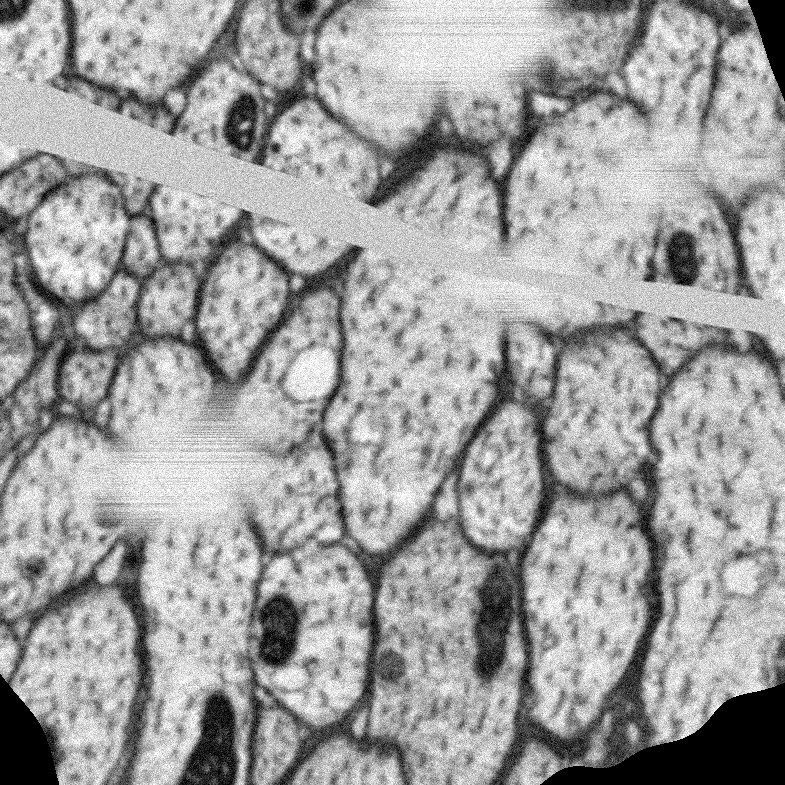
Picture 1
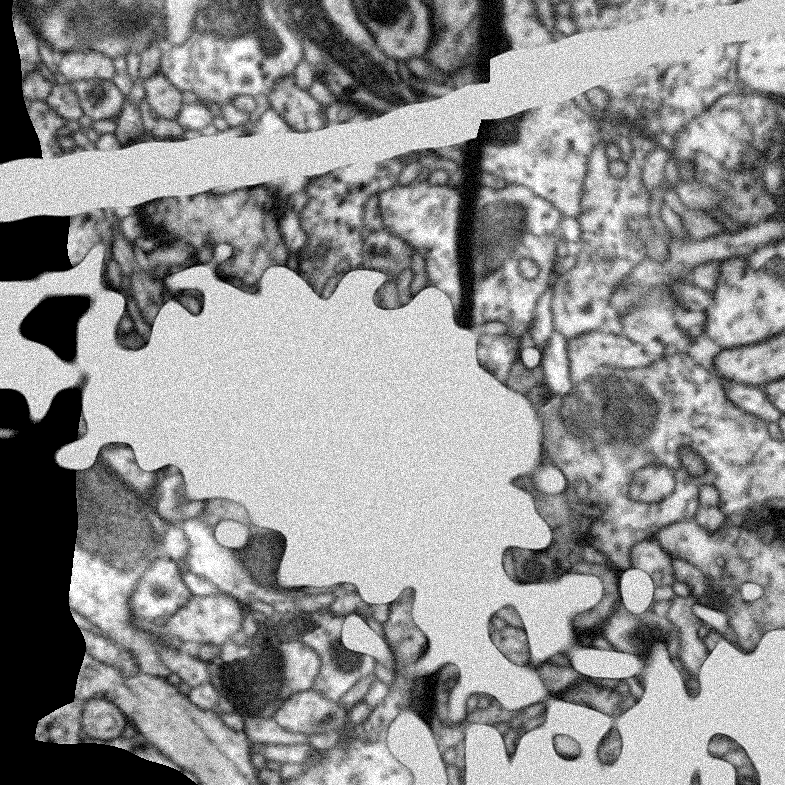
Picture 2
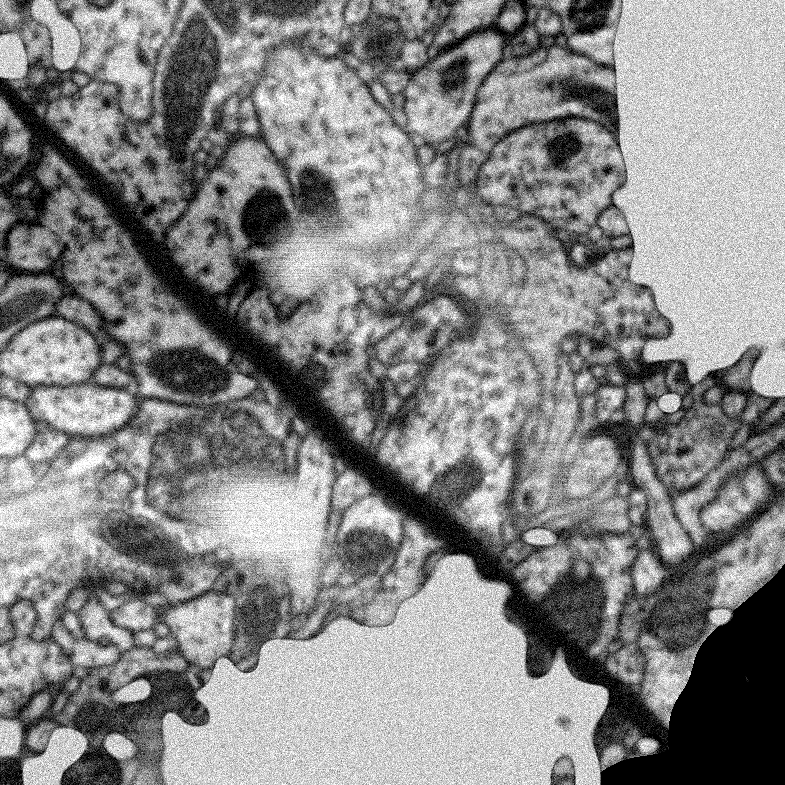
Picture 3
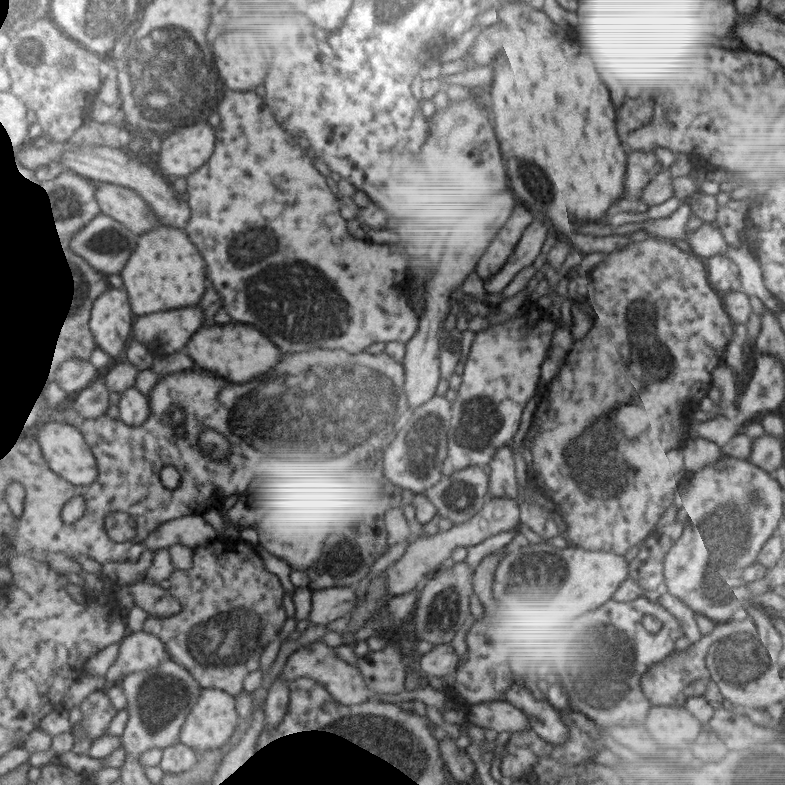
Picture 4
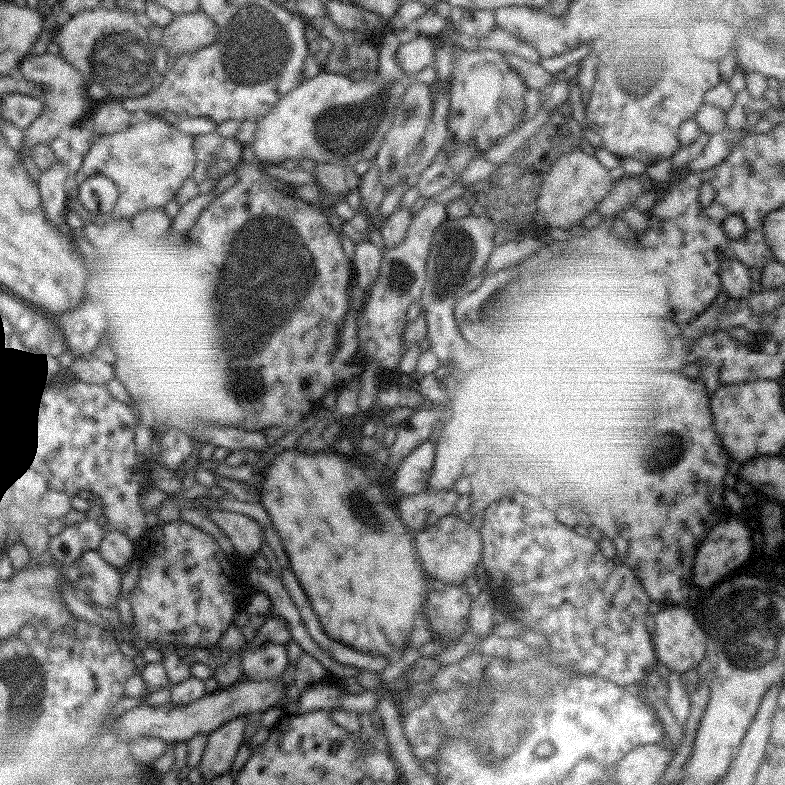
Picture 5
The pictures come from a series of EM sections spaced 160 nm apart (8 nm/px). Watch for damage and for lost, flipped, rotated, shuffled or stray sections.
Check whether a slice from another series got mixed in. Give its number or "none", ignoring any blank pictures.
1

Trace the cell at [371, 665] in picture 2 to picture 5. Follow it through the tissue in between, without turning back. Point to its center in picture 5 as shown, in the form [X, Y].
[259, 54]

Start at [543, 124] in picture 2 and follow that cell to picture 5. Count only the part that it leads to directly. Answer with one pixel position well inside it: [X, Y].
[450, 552]

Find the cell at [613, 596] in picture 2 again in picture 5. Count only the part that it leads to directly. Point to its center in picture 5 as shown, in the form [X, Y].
[574, 184]

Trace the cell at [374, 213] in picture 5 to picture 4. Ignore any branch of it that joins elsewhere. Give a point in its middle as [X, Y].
[482, 578]

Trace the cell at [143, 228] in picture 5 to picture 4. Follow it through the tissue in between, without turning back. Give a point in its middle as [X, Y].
[697, 454]

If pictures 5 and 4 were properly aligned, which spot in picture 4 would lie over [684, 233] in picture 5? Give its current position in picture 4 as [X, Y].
[187, 467]

